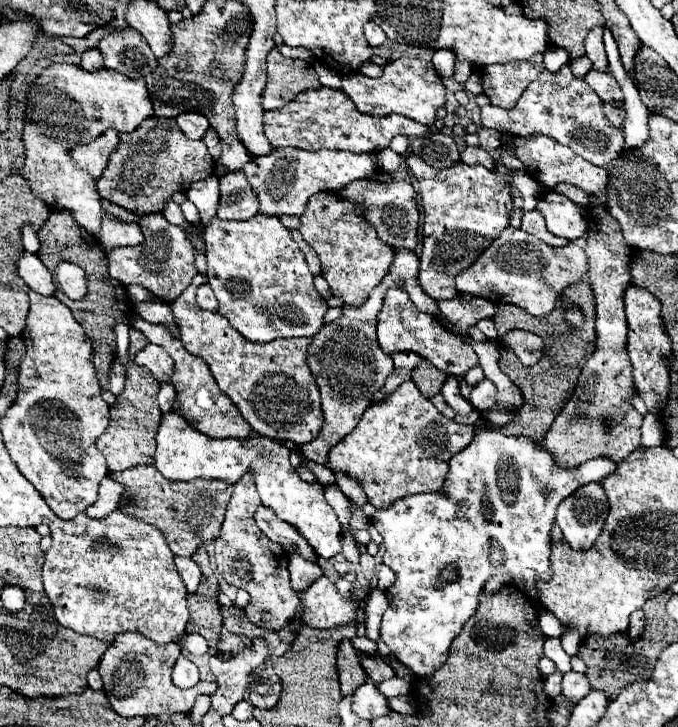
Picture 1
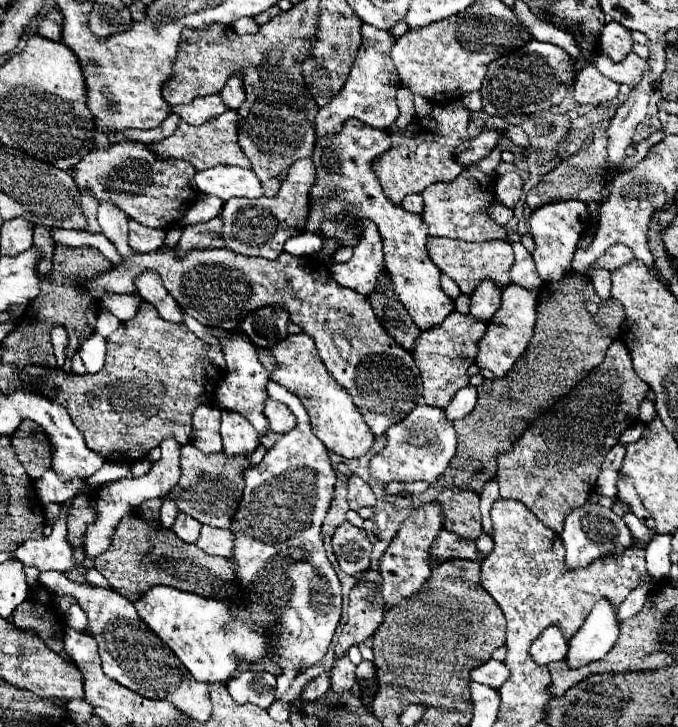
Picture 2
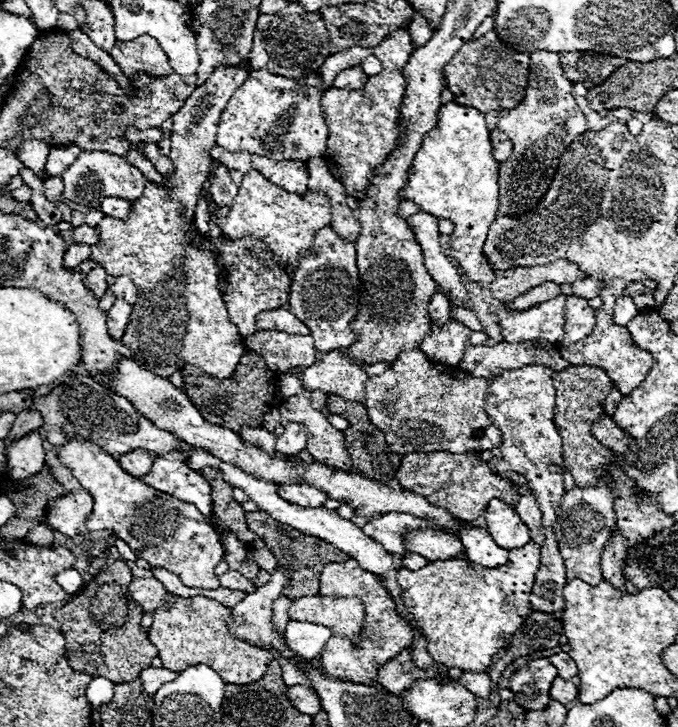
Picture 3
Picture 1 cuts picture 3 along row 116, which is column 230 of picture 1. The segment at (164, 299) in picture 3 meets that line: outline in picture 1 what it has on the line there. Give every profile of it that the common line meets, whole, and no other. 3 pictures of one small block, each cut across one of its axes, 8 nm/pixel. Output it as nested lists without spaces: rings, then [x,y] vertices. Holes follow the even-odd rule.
[[[228,172],[220,176],[220,220],[248,220],[258,214],[258,198],[254,196],[244,172]]]

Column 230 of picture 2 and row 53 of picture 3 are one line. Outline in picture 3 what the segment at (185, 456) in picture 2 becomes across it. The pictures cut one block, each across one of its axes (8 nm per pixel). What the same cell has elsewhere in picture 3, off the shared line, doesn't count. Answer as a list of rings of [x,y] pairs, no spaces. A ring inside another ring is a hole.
[[[490,30],[484,34],[484,38],[466,42],[462,50],[444,68],[444,76],[446,76],[448,88],[454,94],[454,102],[480,110],[490,130],[494,130],[494,122],[498,122],[496,112],[500,108],[516,106],[522,100],[526,82],[528,82],[528,74],[530,74],[528,62],[530,62],[528,54],[510,50],[506,44],[500,42],[498,34]]]

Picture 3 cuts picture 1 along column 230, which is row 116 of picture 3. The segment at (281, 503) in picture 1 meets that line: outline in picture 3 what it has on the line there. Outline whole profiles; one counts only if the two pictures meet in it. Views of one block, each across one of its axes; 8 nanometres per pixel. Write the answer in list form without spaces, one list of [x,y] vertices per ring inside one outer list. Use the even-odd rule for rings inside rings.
[[[449,102],[440,107],[438,112],[438,124],[434,130],[430,130],[422,146],[414,158],[414,162],[408,168],[408,182],[402,188],[400,196],[402,200],[412,200],[420,206],[422,212],[428,212],[436,218],[446,218],[454,224],[454,232],[450,234],[450,248],[454,252],[454,258],[458,260],[460,268],[466,272],[470,282],[494,282],[494,268],[482,254],[482,246],[486,242],[488,226],[494,222],[498,214],[498,198],[500,198],[500,186],[498,186],[498,170],[500,164],[492,156],[492,142],[490,142],[490,130],[486,128],[484,114],[470,106],[463,106],[455,102]]]

